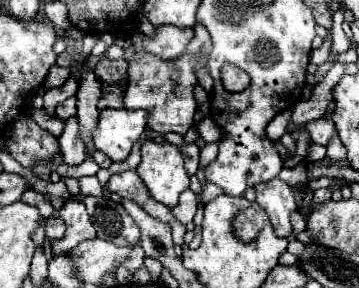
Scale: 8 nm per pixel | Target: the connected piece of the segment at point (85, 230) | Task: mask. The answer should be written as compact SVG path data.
M80 198L66 200L64 206L60 208L60 218L66 222L66 238L56 242L56 246L52 246L54 254L60 254L60 250L72 250L82 240L96 238L96 228Z

